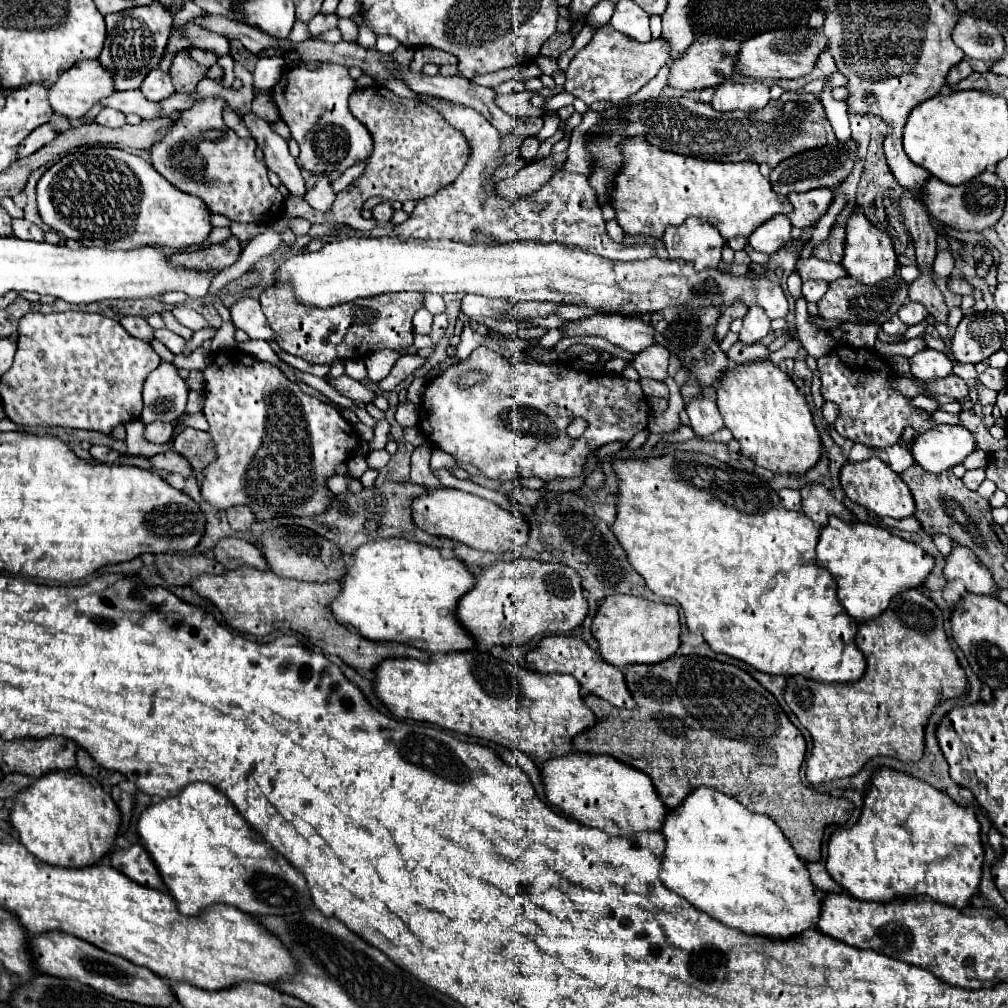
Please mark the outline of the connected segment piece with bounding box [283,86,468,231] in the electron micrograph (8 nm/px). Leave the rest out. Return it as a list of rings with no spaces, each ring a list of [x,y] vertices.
[[[366,86],[352,92],[350,110],[368,128],[374,140],[374,150],[366,160],[362,176],[336,196],[334,206],[322,218],[320,212],[312,210],[303,198],[291,195],[284,200],[283,216],[304,218],[312,224],[342,222],[354,229],[368,231],[376,226],[377,221],[360,216],[364,200],[380,196],[388,202],[406,202],[434,196],[438,190],[452,184],[468,162],[468,142],[464,136],[460,136],[450,124],[444,124],[444,118],[426,104],[400,98],[384,86]]]

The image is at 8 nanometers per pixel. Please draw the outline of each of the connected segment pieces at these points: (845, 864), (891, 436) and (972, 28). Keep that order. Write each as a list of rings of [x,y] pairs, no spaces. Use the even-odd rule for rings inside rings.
[[[880,766],[872,774],[856,826],[832,832],[826,870],[850,896],[858,900],[888,902],[896,896],[930,896],[936,902],[962,908],[978,890],[982,860],[984,850],[980,842],[980,824],[974,810],[956,804],[948,794],[924,784],[924,780]]]
[[[836,346],[830,354],[818,360],[818,372],[822,382],[822,398],[838,406],[838,418],[834,422],[834,428],[840,436],[852,442],[884,450],[898,444],[904,428],[908,426],[914,428],[916,434],[922,434],[936,426],[932,414],[912,406],[908,396],[892,388],[890,380],[896,372],[874,350]]]
[[[962,16],[952,38],[972,60],[998,62],[1004,56],[1004,38],[990,22]]]

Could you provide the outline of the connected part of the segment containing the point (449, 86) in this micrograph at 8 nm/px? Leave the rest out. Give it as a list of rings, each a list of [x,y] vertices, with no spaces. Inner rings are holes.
[[[408,70],[408,76],[412,76],[412,88],[420,88],[420,92],[430,92],[432,96],[444,96],[448,100],[456,100],[460,104],[468,104],[476,108],[494,128],[500,130],[502,136],[514,132],[514,118],[502,112],[494,102],[494,90],[486,86],[478,86],[470,82],[464,76],[424,76],[414,74]]]

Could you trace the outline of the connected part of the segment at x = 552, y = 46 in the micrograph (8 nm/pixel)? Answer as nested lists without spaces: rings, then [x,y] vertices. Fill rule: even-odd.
[[[552,34],[548,38],[548,44],[544,44],[544,48],[540,50],[542,56],[560,56],[560,52],[568,50],[572,46],[572,36],[570,34]]]

